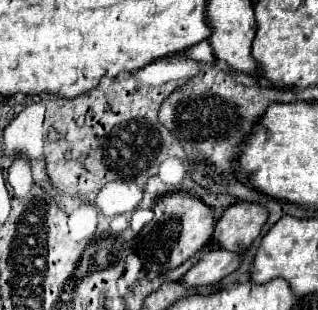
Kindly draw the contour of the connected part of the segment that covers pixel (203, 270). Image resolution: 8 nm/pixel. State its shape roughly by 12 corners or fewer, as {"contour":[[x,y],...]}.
{"contour":[[212,250],[180,282],[216,284],[238,270],[242,252]]}

